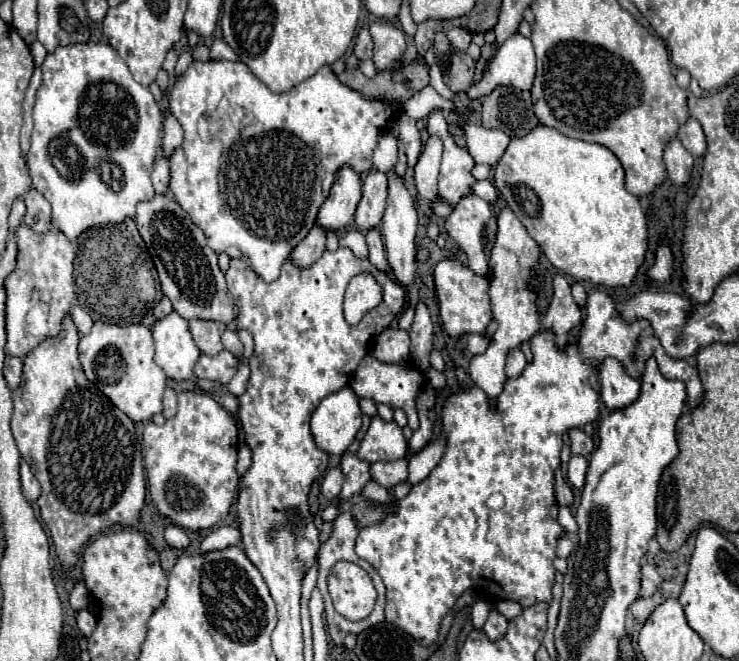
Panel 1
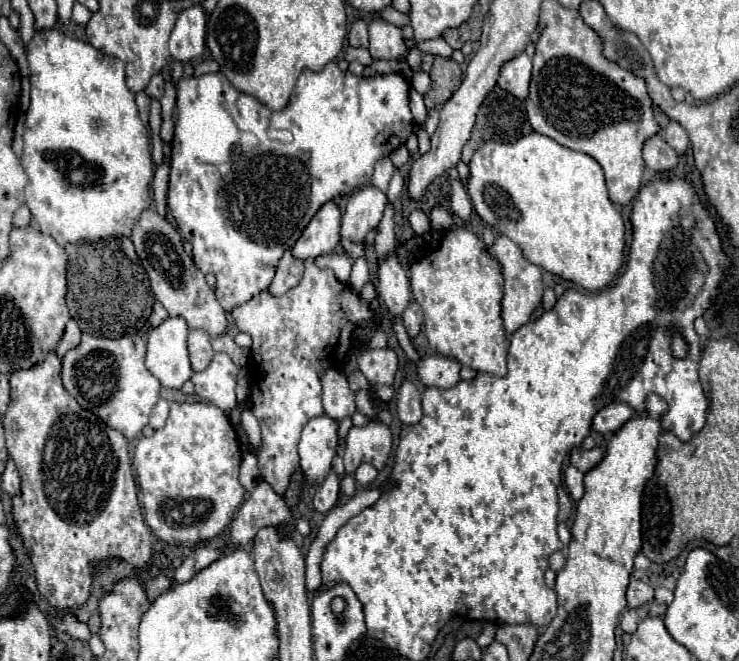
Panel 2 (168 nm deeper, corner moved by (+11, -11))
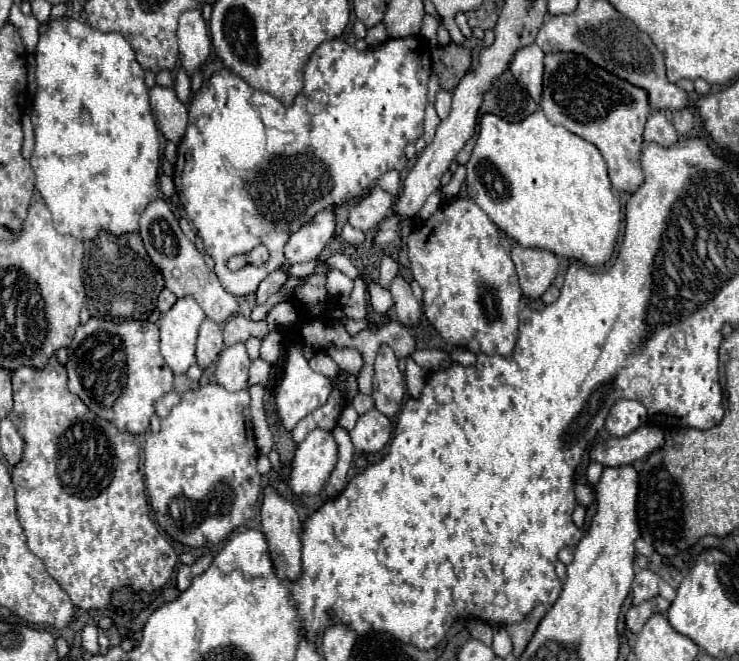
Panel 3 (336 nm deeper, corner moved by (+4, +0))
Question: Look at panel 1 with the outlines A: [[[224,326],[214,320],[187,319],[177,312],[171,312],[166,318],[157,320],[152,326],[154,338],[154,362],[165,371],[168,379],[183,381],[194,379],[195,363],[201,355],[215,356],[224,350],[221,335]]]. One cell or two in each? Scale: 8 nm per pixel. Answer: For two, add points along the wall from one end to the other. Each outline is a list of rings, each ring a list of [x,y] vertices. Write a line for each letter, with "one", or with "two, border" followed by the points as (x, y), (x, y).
A: two, border (188, 321), (187, 324), (191, 337), (201, 354)

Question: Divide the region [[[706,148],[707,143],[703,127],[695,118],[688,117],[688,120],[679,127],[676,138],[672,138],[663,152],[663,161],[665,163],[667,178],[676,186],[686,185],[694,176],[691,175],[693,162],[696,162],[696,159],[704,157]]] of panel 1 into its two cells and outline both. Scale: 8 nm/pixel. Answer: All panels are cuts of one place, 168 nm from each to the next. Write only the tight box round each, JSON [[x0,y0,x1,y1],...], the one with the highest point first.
[[676,117,707,158],[663,138,696,185]]

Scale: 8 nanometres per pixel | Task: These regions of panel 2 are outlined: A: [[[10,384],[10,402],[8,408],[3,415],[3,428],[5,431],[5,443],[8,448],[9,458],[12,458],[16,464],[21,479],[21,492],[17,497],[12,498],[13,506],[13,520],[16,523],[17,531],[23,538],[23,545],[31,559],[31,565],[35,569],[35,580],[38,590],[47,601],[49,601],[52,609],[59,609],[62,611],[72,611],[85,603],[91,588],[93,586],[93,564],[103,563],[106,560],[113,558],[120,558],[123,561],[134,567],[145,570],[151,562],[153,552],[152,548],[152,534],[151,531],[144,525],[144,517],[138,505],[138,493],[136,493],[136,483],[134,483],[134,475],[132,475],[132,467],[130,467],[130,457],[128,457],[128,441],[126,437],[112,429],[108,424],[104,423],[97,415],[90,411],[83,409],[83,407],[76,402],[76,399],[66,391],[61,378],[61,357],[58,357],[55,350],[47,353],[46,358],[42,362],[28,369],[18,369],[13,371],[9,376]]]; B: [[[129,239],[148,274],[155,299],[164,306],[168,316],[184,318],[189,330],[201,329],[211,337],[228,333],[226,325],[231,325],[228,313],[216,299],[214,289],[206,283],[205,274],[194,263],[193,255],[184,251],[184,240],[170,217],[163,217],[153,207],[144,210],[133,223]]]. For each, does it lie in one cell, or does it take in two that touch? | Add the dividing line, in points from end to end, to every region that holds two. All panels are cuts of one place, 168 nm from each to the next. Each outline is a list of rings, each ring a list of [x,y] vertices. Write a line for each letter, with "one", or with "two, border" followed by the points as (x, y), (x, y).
A: one
B: one

